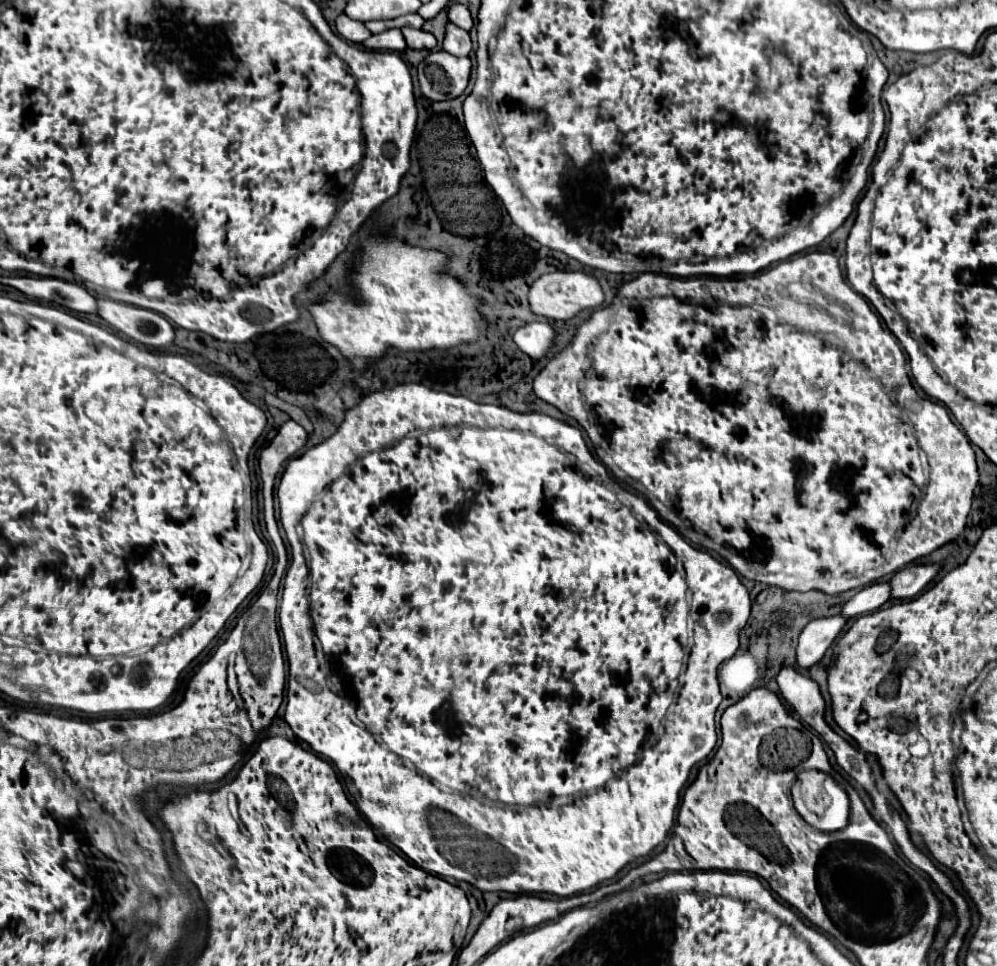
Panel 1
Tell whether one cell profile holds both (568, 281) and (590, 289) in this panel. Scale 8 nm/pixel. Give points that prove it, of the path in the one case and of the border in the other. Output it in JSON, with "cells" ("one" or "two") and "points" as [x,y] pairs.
{"cells":"one","points":[[582,286]]}

